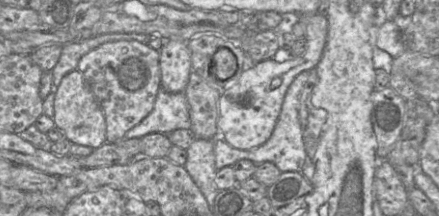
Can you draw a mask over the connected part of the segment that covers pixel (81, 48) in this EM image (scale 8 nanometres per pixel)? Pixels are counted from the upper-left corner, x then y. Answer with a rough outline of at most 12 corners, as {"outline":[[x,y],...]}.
{"outline":[[109,33],[62,47],[52,69],[51,92],[78,67],[81,57],[114,41],[139,41],[148,46],[149,35]]}

